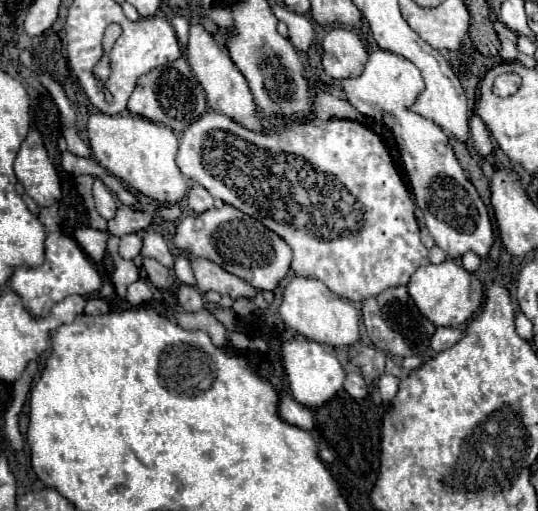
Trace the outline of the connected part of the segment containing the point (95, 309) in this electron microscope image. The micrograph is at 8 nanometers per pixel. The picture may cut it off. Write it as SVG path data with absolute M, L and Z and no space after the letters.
M89 299L85 311L87 311L89 315L101 315L101 313L109 313L111 307L109 307L103 299Z

